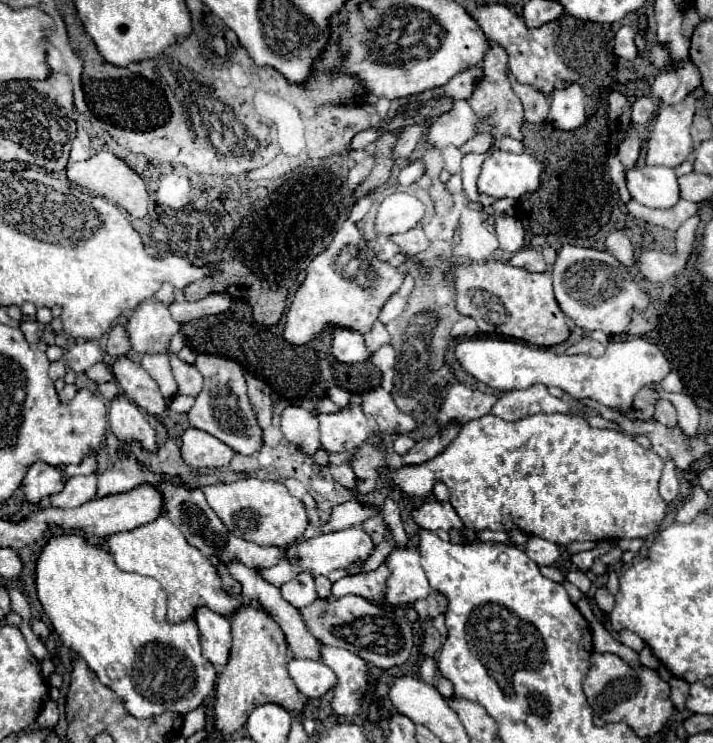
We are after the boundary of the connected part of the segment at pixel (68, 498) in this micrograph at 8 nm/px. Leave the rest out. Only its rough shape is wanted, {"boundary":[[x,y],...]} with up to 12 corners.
{"boundary":[[96,475],[72,477],[52,507],[80,507],[96,497]]}

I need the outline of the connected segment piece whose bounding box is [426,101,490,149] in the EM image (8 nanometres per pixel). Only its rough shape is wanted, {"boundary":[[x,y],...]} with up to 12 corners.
{"boundary":[[466,101],[428,123],[426,141],[460,147],[490,127]]}

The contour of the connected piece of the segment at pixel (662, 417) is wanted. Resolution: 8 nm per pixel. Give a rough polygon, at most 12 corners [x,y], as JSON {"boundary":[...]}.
{"boundary":[[664,399],[656,403],[656,419],[666,427],[676,427],[676,409]]}

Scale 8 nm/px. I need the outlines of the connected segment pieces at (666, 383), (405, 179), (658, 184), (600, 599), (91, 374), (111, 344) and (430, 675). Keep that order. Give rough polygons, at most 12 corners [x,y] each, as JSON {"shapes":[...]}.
{"shapes":[[[676,371],[668,373],[660,387],[666,393],[680,393],[682,381]],[[422,159],[398,173],[398,185],[410,187],[424,175]],[[674,169],[626,171],[626,187],[638,203],[654,209],[680,199]],[[606,587],[596,591],[596,603],[604,613],[614,607],[614,597]],[[103,362],[96,363],[86,375],[96,383],[112,379]],[[124,323],[108,331],[106,353],[112,357],[130,351]],[[426,657],[420,665],[420,679],[434,685],[436,661]]]}

